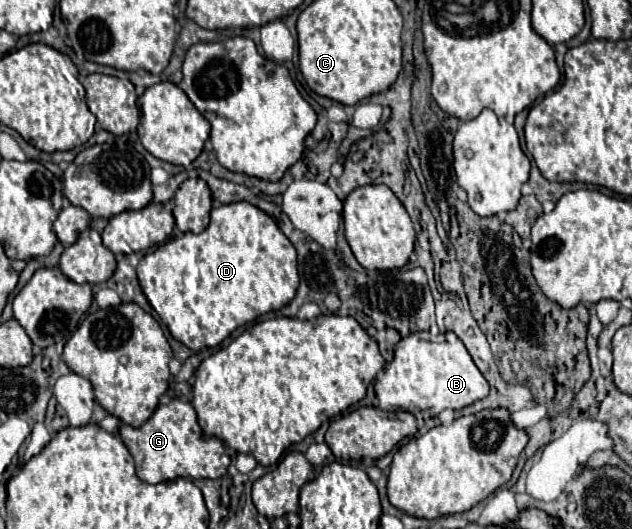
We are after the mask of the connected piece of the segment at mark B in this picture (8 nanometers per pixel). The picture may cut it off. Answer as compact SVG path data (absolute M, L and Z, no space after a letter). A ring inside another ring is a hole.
M419 331L399 341L393 361L375 379L375 393L383 411L403 409L415 415L433 408L435 417L440 411L463 409L487 397L489 383L455 333L448 331L432 336L429 331Z

